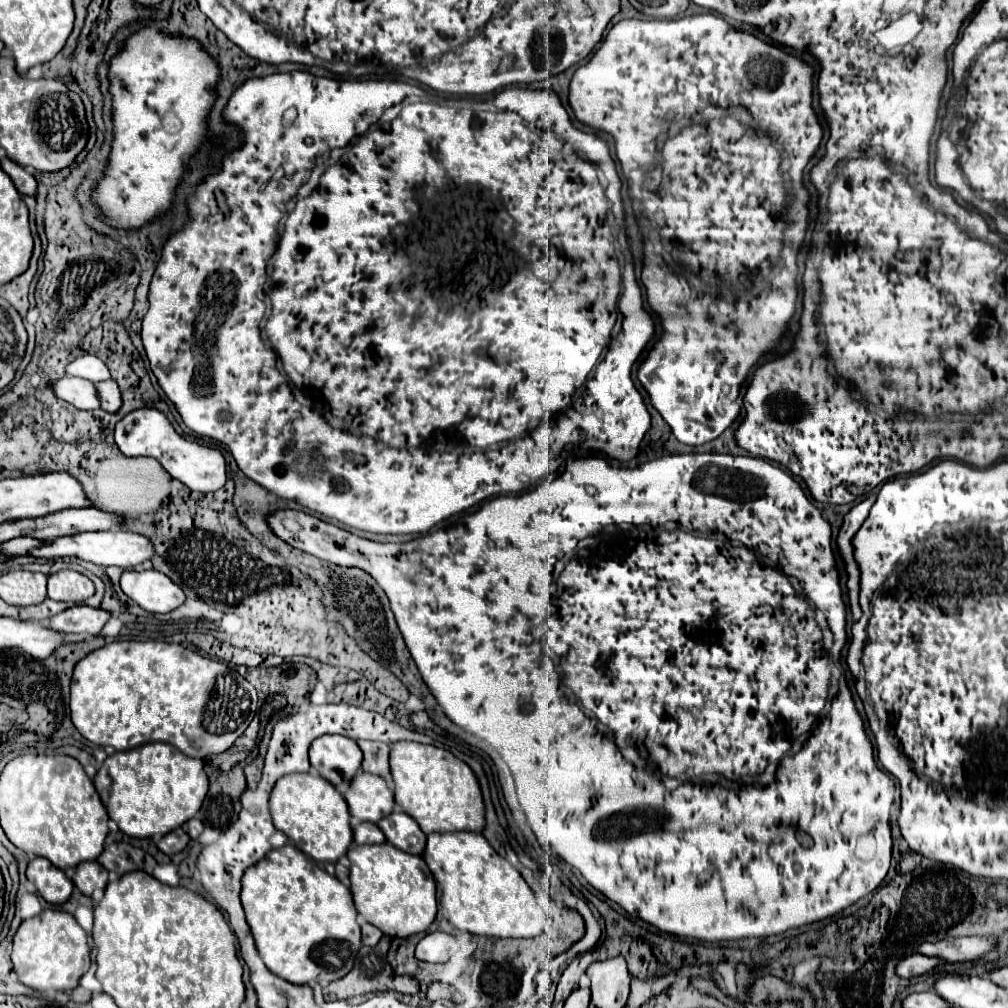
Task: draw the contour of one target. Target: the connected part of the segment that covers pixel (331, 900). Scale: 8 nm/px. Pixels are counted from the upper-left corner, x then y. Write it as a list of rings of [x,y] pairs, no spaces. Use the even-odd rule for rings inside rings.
[[[284,845],[272,849],[256,865],[248,867],[242,877],[242,905],[246,911],[246,921],[252,929],[260,957],[272,973],[290,983],[314,983],[320,973],[336,971],[338,979],[352,971],[354,959],[360,949],[360,925],[356,921],[358,911],[352,901],[350,889],[340,883],[334,875],[320,869],[310,857],[306,857],[294,845]]]

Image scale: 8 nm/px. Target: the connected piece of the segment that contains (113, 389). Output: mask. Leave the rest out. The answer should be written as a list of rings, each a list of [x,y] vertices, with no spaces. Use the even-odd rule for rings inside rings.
[[[102,381],[98,383],[98,393],[100,393],[100,401],[102,401],[102,409],[108,413],[116,413],[122,405],[122,395],[120,395],[120,387],[116,381]]]

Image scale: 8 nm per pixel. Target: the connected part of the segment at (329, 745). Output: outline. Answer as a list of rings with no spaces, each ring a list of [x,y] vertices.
[[[322,735],[310,747],[310,763],[334,787],[346,789],[362,765],[362,749],[344,735]]]

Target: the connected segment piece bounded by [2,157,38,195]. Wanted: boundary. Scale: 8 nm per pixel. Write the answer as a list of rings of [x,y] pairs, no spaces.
[[[2,159],[2,169],[12,177],[16,189],[22,193],[22,195],[36,195],[36,189],[38,189],[38,181],[34,179],[34,175],[30,171],[26,171],[24,167],[20,167],[18,163],[14,163],[12,159]]]

